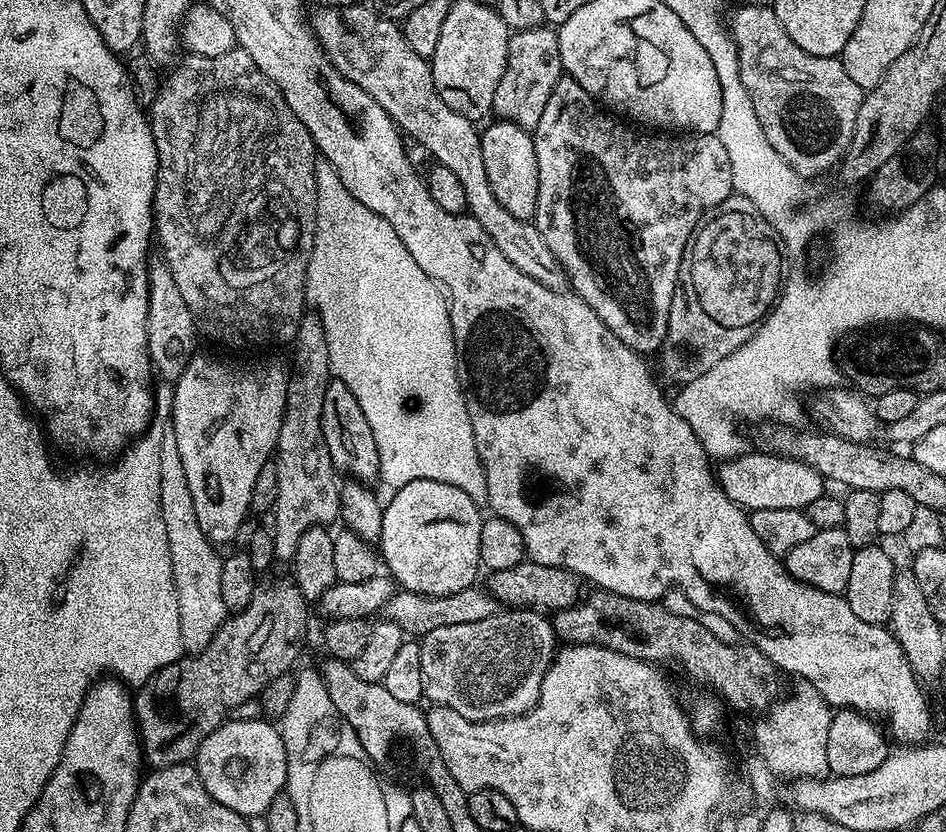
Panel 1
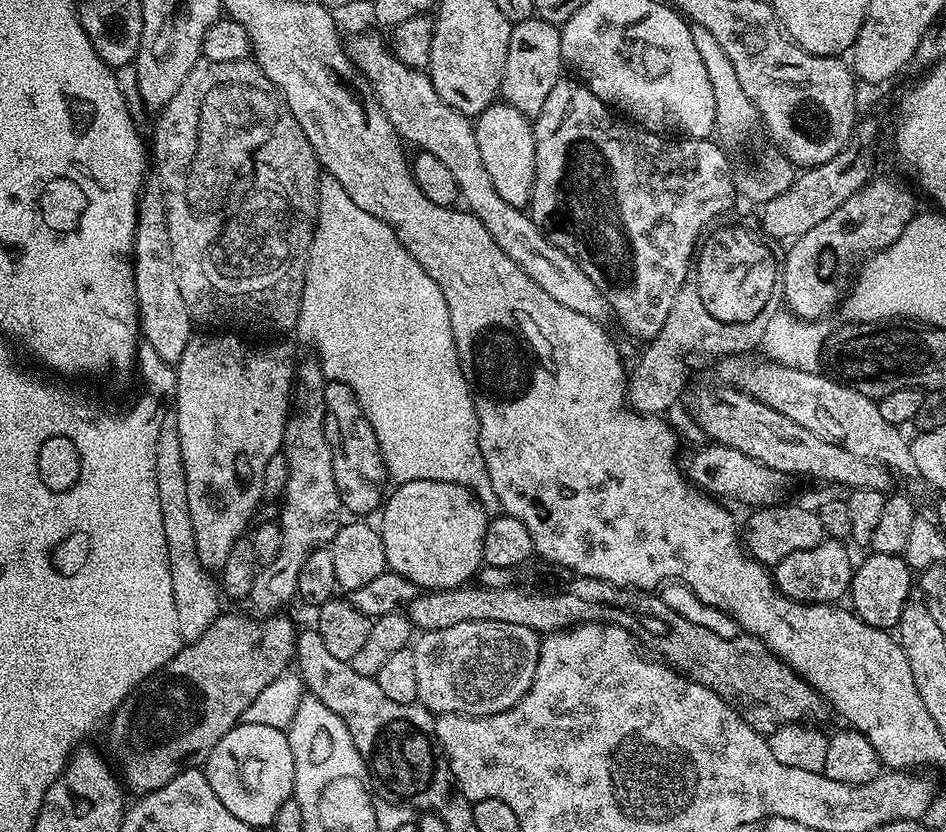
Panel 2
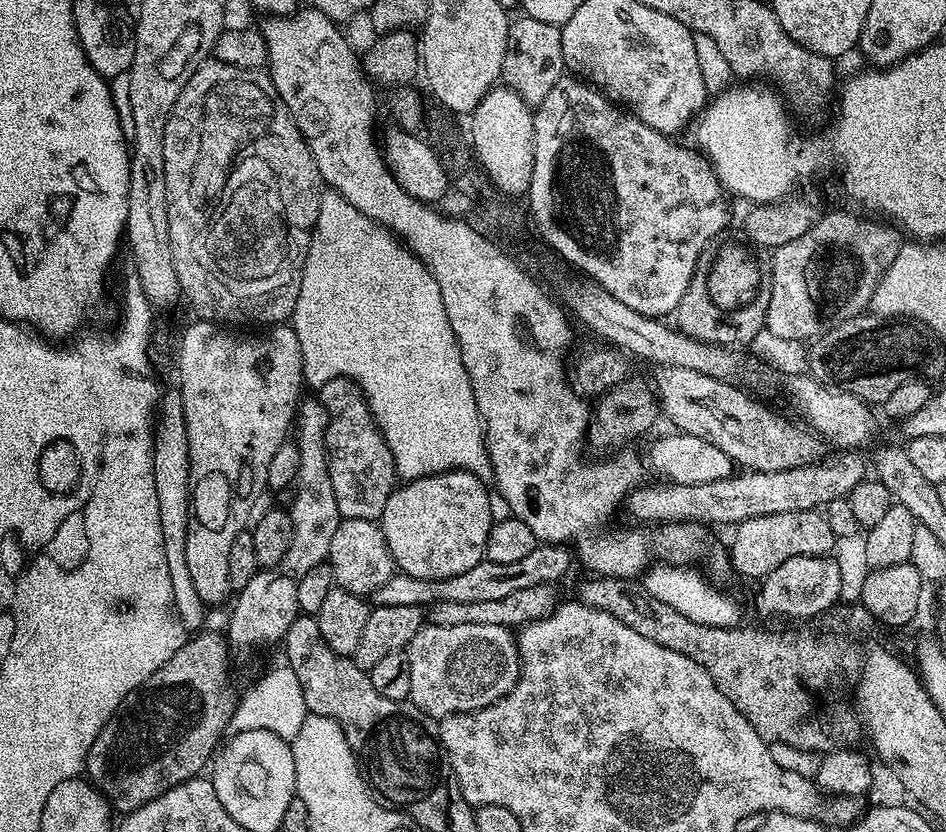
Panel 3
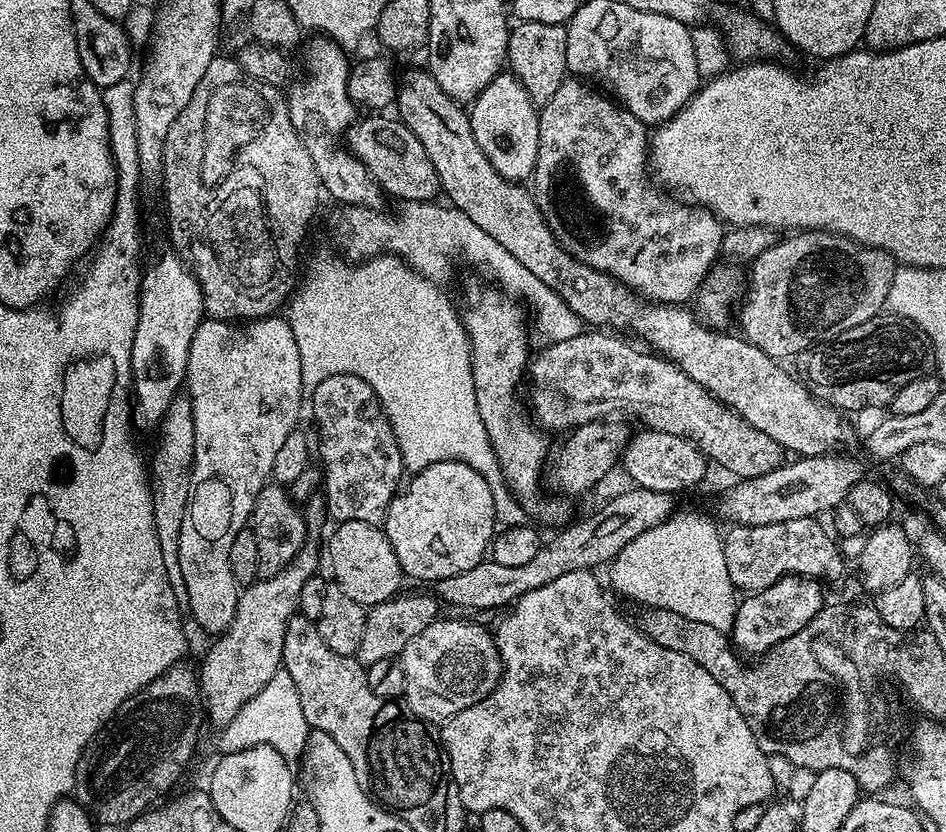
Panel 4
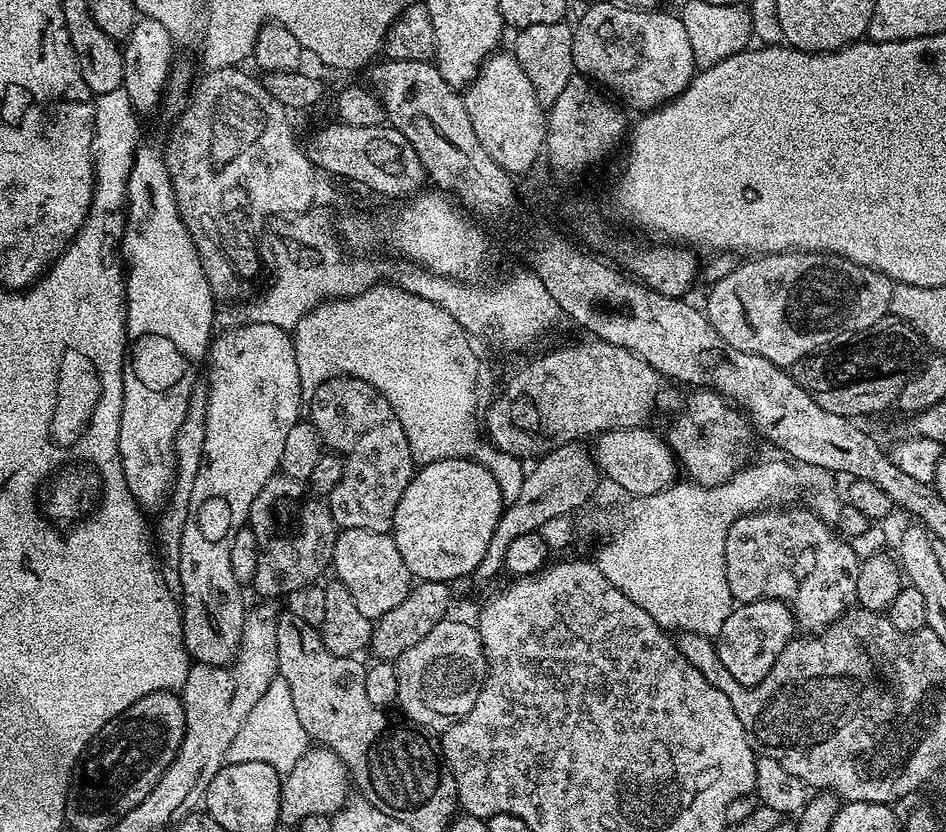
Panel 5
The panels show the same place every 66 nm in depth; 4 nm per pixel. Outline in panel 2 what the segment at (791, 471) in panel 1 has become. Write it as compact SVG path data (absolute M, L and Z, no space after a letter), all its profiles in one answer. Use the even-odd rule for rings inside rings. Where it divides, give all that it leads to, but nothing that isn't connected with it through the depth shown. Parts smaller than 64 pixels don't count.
M712 442L697 447L693 452L696 453L693 454L692 461L686 464L686 475L709 497L723 498L725 501L737 500L740 504L752 504L751 506L771 506L785 499L784 491L790 484L789 477L778 470L770 470L770 466L762 466L740 450Z

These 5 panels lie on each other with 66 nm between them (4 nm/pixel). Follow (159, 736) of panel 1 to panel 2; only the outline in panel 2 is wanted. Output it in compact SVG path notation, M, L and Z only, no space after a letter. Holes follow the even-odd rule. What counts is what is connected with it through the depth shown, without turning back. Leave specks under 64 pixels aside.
M227 614L217 616L202 638L187 641L178 654L170 658L166 667L149 676L125 698L124 703L117 706L107 725L108 748L112 751L111 759L118 769L119 779L129 793L153 792L188 768L200 768L207 764L210 750L226 738L231 728L243 721L246 706L250 706L250 702L254 702L254 698L258 698L258 694L262 694L274 678L289 671L296 655L298 628L292 625L290 617L284 615L264 614L256 618L260 620Z

